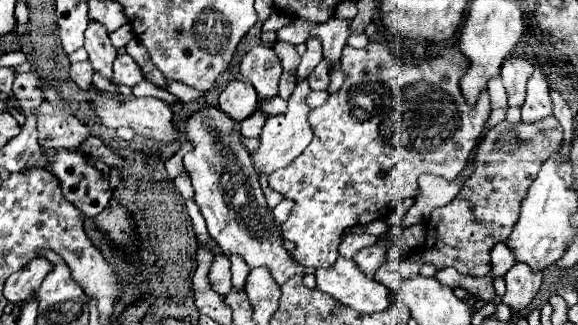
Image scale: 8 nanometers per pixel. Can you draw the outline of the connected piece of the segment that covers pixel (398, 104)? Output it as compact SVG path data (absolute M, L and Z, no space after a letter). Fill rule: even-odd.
M370 43L366 49L346 45L340 61L348 79L324 105L310 111L308 121L314 129L312 143L290 165L276 169L276 173L270 173L268 177L272 189L294 201L288 221L282 223L282 233L284 239L296 243L292 253L294 261L308 269L330 267L336 263L338 245L346 227L384 219L386 209L394 211L400 207L402 199L416 197L416 181L422 173L438 175L448 181L456 179L464 165L468 165L468 157L490 115L490 97L486 89L480 91L474 105L468 105L460 91L460 79L468 69L466 59L464 65L438 55L406 59L400 63L388 43Z

